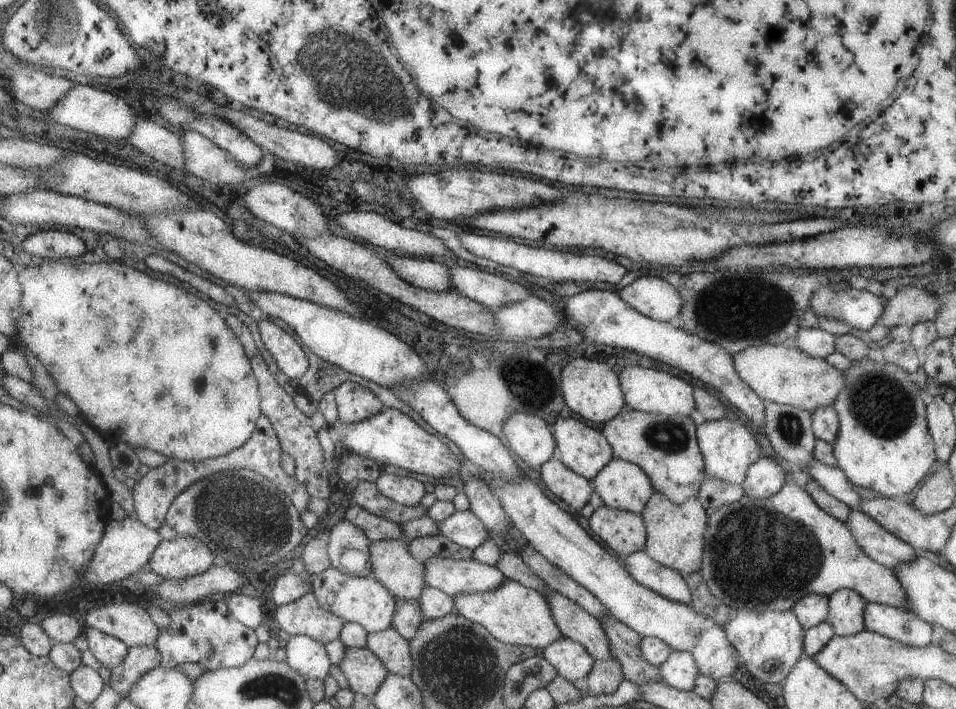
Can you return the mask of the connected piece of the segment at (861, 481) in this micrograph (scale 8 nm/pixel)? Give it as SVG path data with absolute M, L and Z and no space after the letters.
M863 356L863 358L859 358L859 360L850 361L849 368L841 370L841 374L843 374L843 388L839 390L839 393L835 396L835 400L833 400L833 404L831 404L831 408L835 410L837 420L839 420L837 436L835 436L835 442L831 444L831 450L833 451L835 462L837 462L837 467L843 471L847 480L855 487L875 490L877 494L881 494L881 496L886 496L890 499L903 499L904 495L909 494L919 482L925 482L927 476L930 474L933 462L936 460L935 446L927 428L925 405L923 405L919 396L919 391L921 390L916 383L909 380L908 372L903 370L903 368L898 367L891 362L885 362L885 364L882 364L881 362L870 360L867 356Z

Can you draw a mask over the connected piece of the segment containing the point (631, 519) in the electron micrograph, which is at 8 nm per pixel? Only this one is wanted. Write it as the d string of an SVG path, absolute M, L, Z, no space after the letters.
M602 505L592 512L587 524L595 538L619 558L644 550L647 538L640 514Z

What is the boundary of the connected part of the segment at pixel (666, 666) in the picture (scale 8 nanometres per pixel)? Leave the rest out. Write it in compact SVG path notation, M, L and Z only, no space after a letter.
M671 651L667 660L657 666L661 682L678 691L691 691L693 680L698 674L693 658L687 652Z

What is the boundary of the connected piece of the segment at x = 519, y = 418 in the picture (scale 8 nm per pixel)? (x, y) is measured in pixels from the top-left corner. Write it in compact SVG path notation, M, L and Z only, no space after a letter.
M515 414L504 431L507 445L529 466L541 468L557 457L557 439L539 416Z

